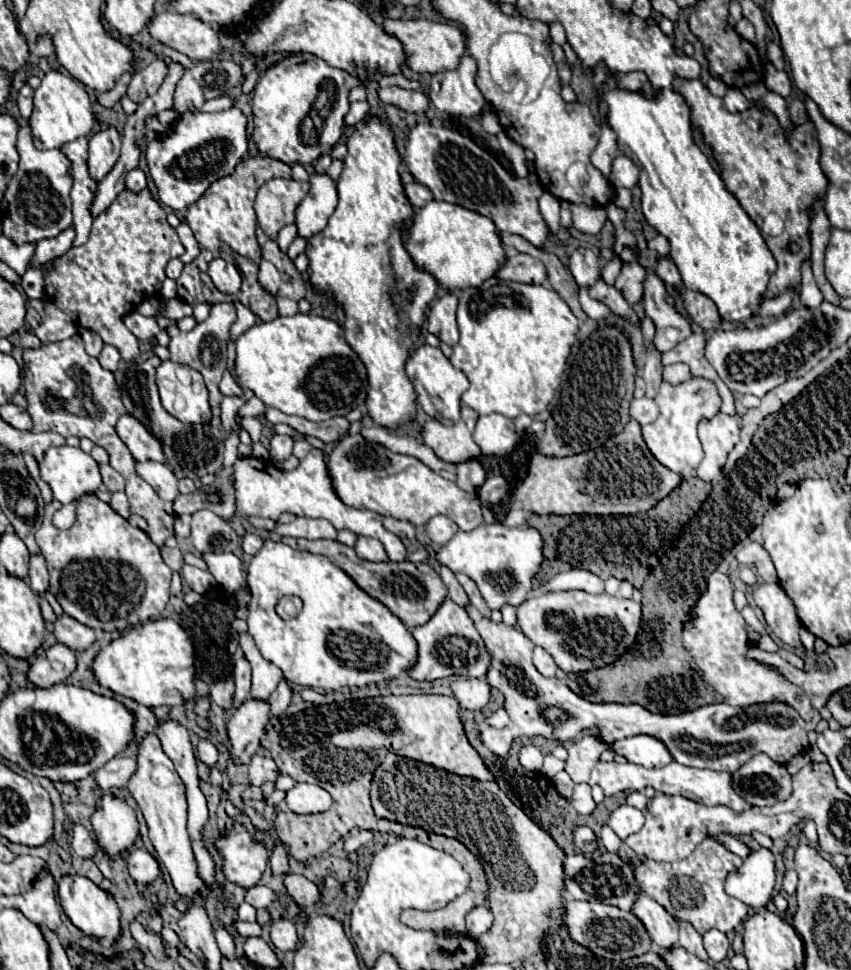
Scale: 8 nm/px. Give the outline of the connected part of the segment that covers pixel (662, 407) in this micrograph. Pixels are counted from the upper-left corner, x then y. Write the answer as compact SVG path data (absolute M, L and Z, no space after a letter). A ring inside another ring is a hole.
M693 377L687 383L671 385L663 383L655 397L659 405L659 417L643 427L643 439L653 453L653 457L667 469L679 475L691 475L701 463L701 443L697 437L697 425L703 419L713 419L721 409L721 397L713 381L703 377Z

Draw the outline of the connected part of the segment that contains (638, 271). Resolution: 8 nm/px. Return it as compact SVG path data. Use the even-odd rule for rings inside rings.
M623 263L621 273L615 281L615 289L623 293L629 305L635 305L643 297L643 279L645 269L639 263Z

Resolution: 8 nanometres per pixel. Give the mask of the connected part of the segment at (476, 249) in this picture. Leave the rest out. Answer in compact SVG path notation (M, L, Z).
M431 201L427 207L417 209L413 219L401 225L401 239L413 263L431 273L447 291L479 287L479 283L493 277L505 263L505 253L493 221L445 201Z

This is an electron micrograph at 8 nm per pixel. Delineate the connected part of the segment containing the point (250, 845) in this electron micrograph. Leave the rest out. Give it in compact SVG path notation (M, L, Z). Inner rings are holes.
M235 825L231 833L217 841L225 857L225 875L241 887L253 887L267 865L267 853L261 843L253 843L251 833L243 825Z

